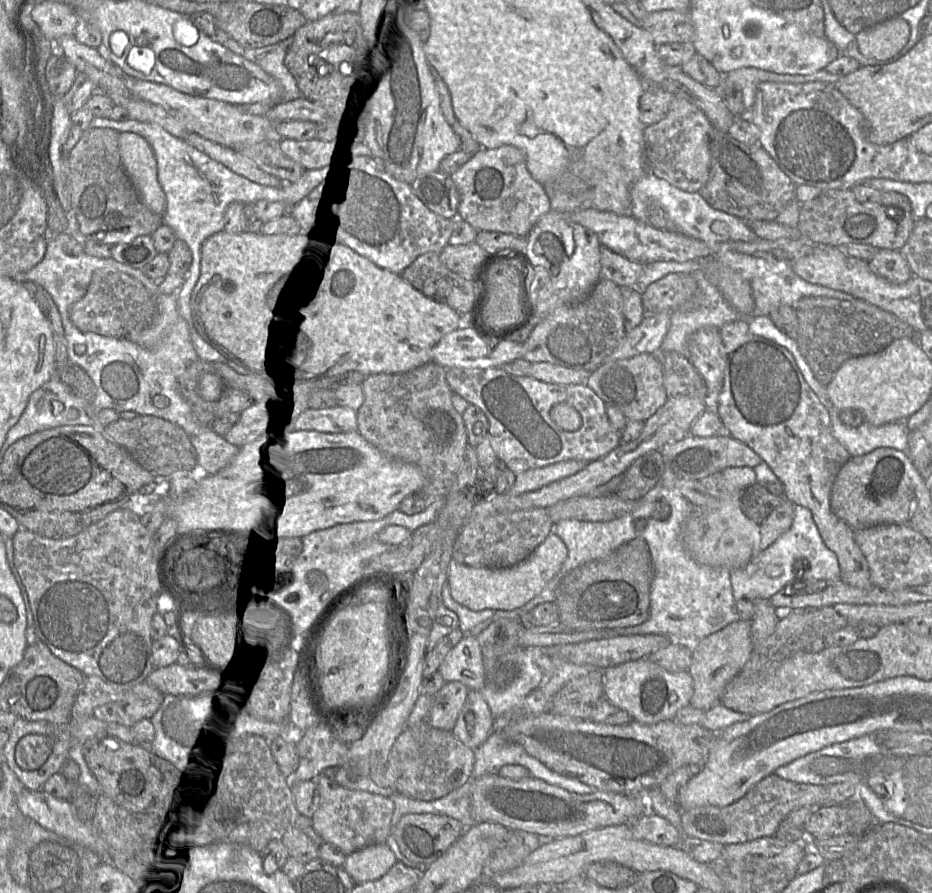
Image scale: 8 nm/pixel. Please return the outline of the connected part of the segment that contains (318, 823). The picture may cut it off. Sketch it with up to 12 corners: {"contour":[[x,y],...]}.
{"contour":[[322,773],[311,826],[345,855],[386,842],[394,802]]}

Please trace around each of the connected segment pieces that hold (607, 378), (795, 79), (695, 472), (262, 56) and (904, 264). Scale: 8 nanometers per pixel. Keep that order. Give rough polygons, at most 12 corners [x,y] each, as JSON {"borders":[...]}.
{"borders":[[[656,354],[601,364],[586,384],[644,423],[668,398]],[[755,67],[728,72],[714,89],[735,87],[750,113],[762,82],[835,84],[841,77],[818,70],[808,75],[777,74]],[[729,435],[663,445],[678,478],[698,481],[729,467],[763,462]],[[293,36],[263,48],[243,48],[245,59],[279,83],[279,102],[302,96],[284,64]],[[879,249],[868,266],[894,284],[912,277],[898,251]]]}

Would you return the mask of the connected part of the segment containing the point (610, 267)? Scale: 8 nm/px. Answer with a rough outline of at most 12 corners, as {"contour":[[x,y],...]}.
{"contour":[[601,244],[601,277],[633,287],[644,265]]}

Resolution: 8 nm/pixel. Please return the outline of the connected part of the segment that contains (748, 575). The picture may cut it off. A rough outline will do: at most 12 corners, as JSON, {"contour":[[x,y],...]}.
{"contour":[[794,504],[790,529],[744,568],[735,601],[785,587],[839,581],[836,554],[811,511]]}

